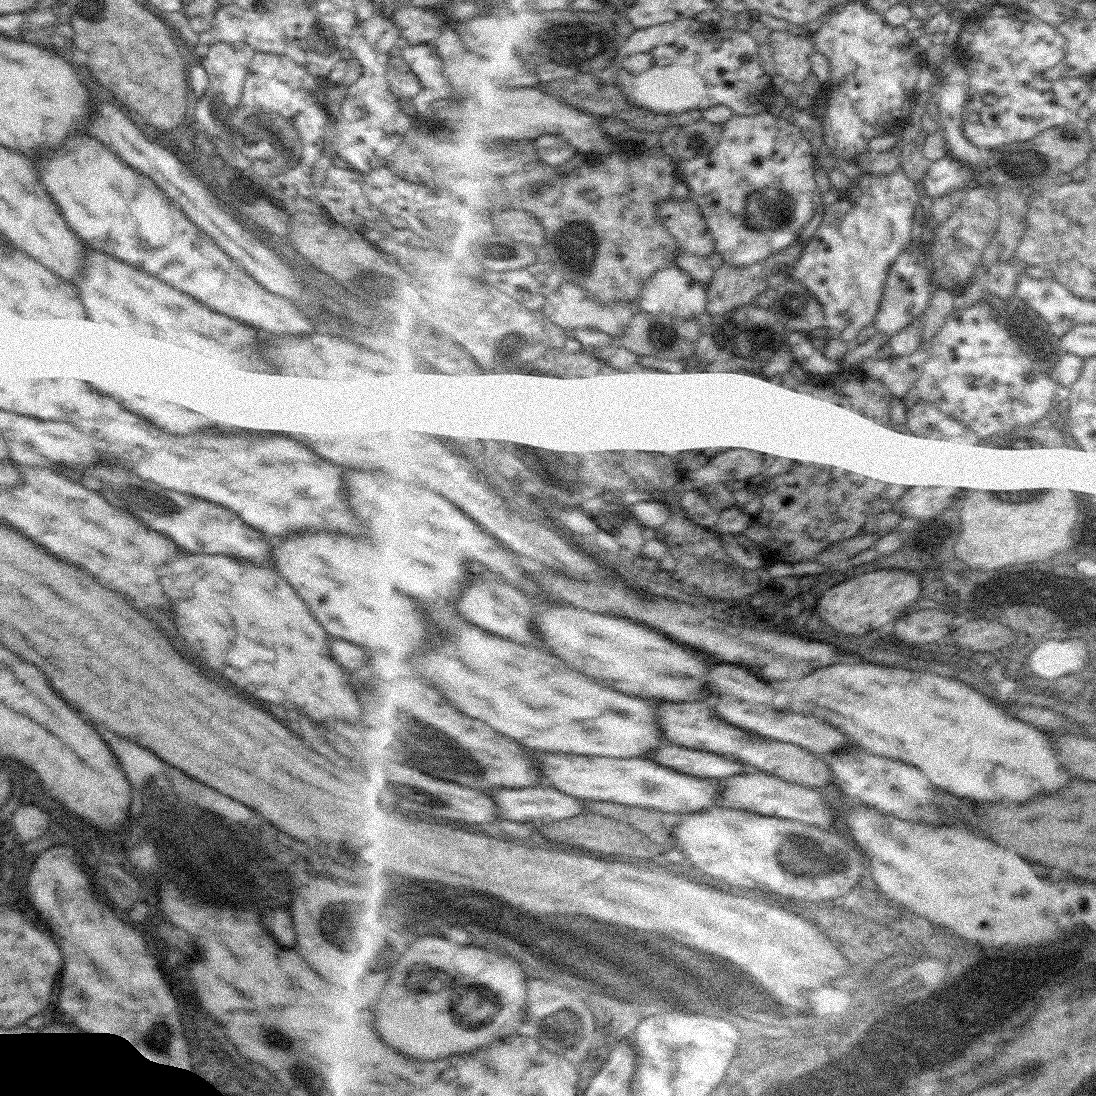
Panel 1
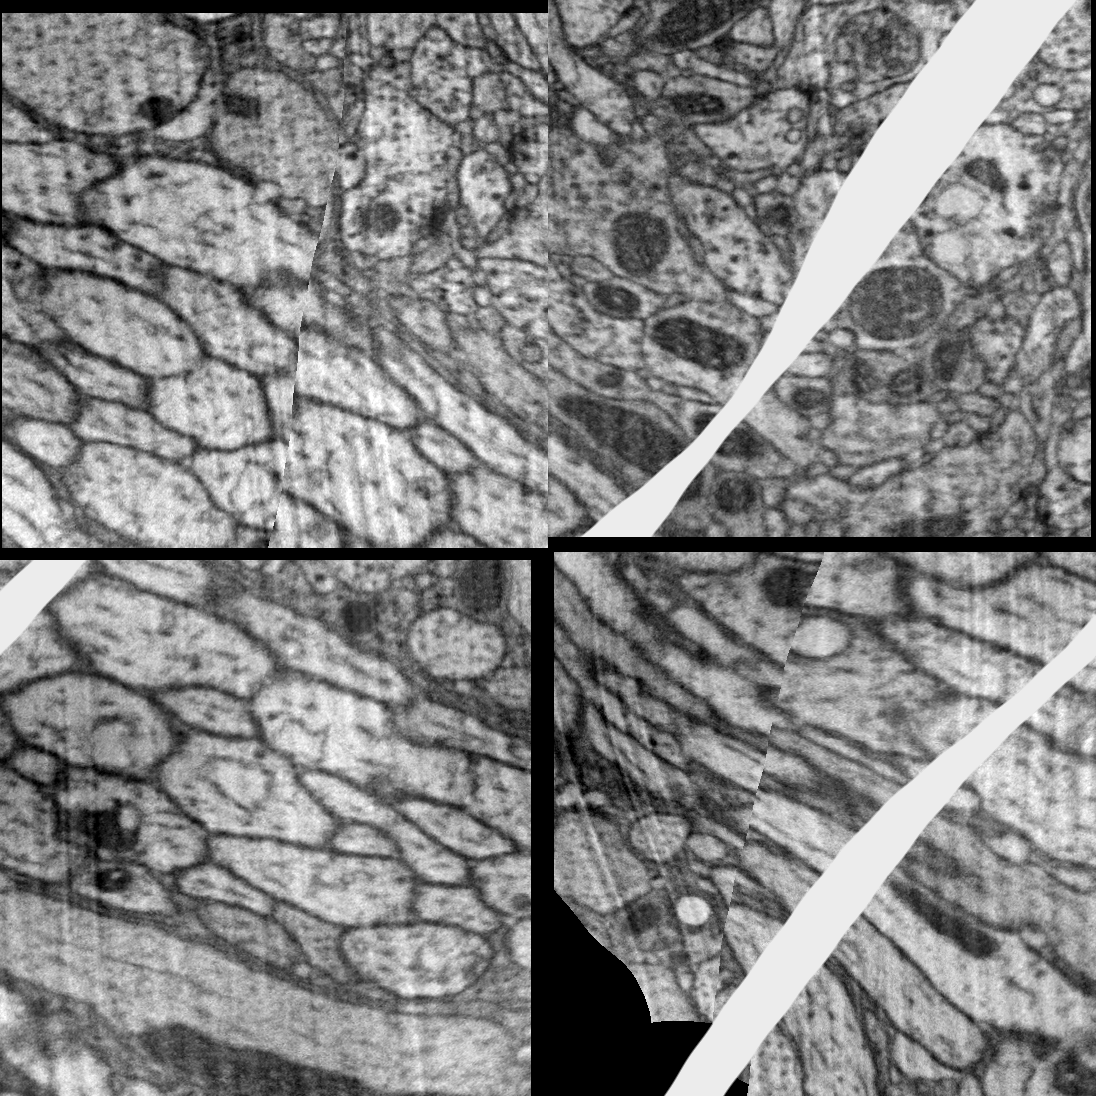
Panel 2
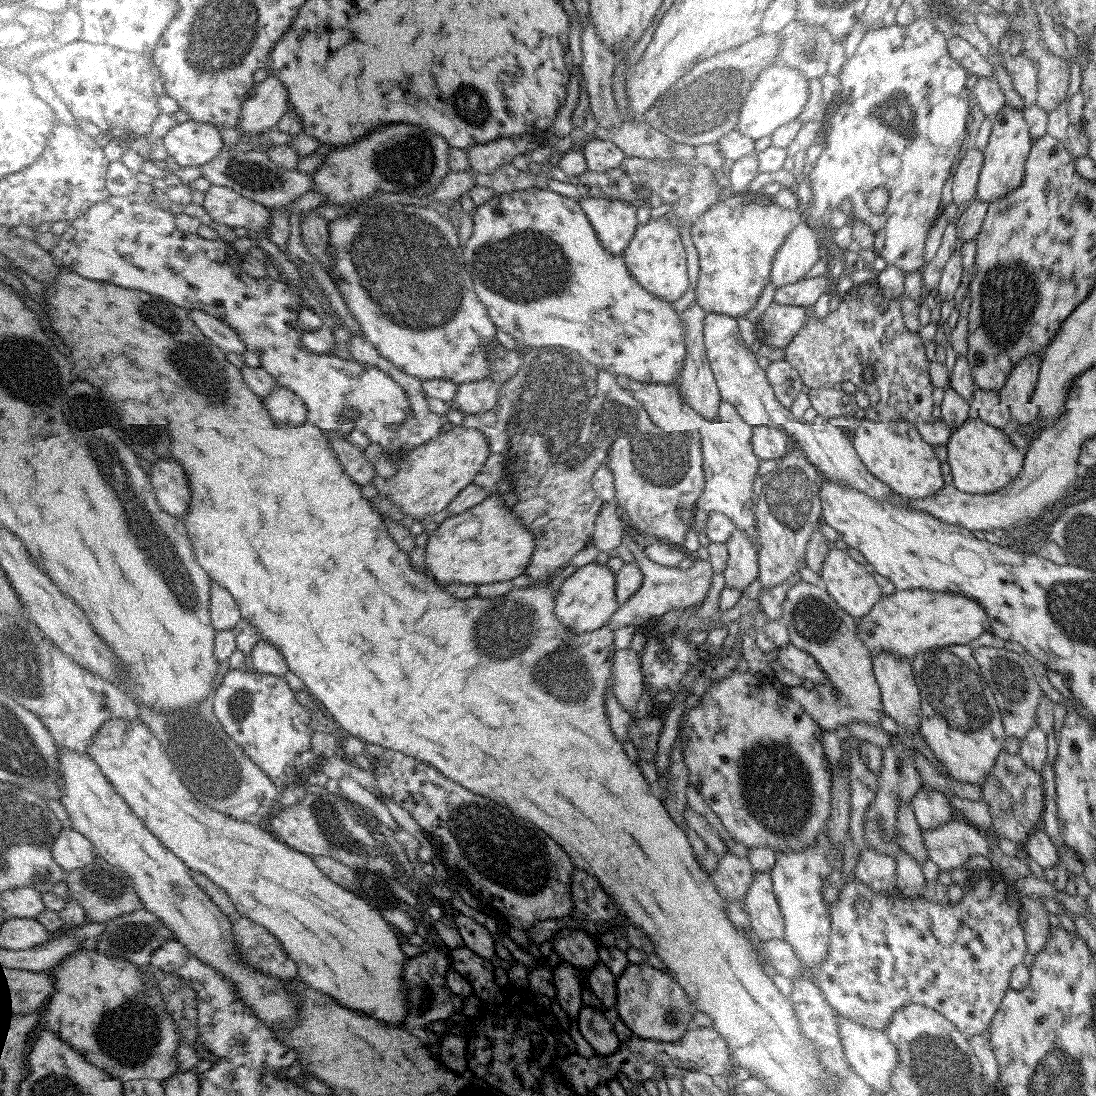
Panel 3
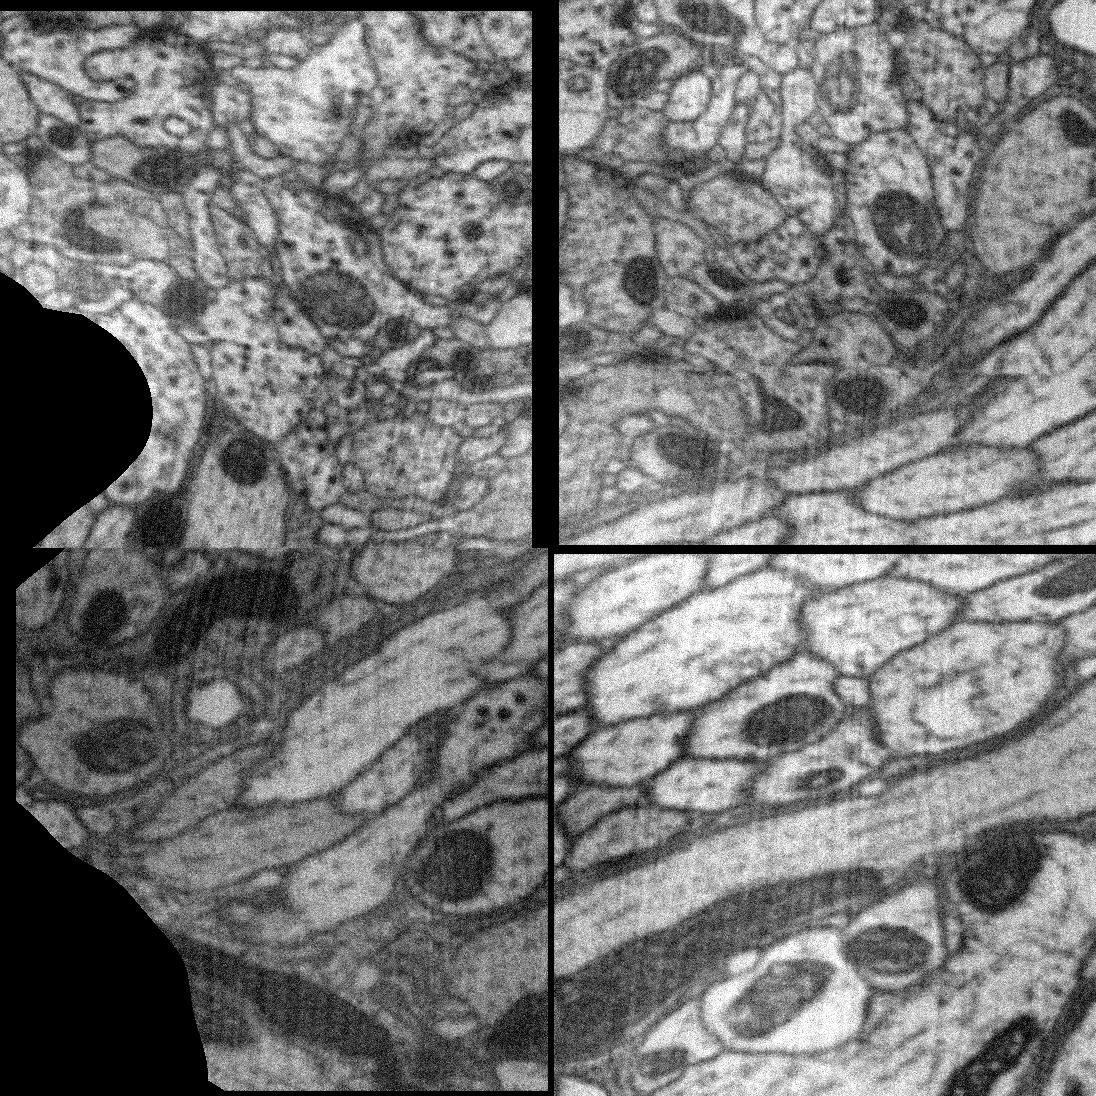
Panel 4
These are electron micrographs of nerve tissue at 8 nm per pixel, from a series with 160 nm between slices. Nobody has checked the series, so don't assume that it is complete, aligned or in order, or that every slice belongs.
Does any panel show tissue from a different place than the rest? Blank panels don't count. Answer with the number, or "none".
3

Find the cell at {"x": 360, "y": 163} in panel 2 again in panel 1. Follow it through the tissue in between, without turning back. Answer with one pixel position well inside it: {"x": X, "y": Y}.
{"x": 224, "y": 68}

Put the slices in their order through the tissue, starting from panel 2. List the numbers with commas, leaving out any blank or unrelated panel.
2, 1, 4

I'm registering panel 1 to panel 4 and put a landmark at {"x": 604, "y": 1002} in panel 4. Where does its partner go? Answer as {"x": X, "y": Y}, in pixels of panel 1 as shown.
{"x": 605, "y": 956}

